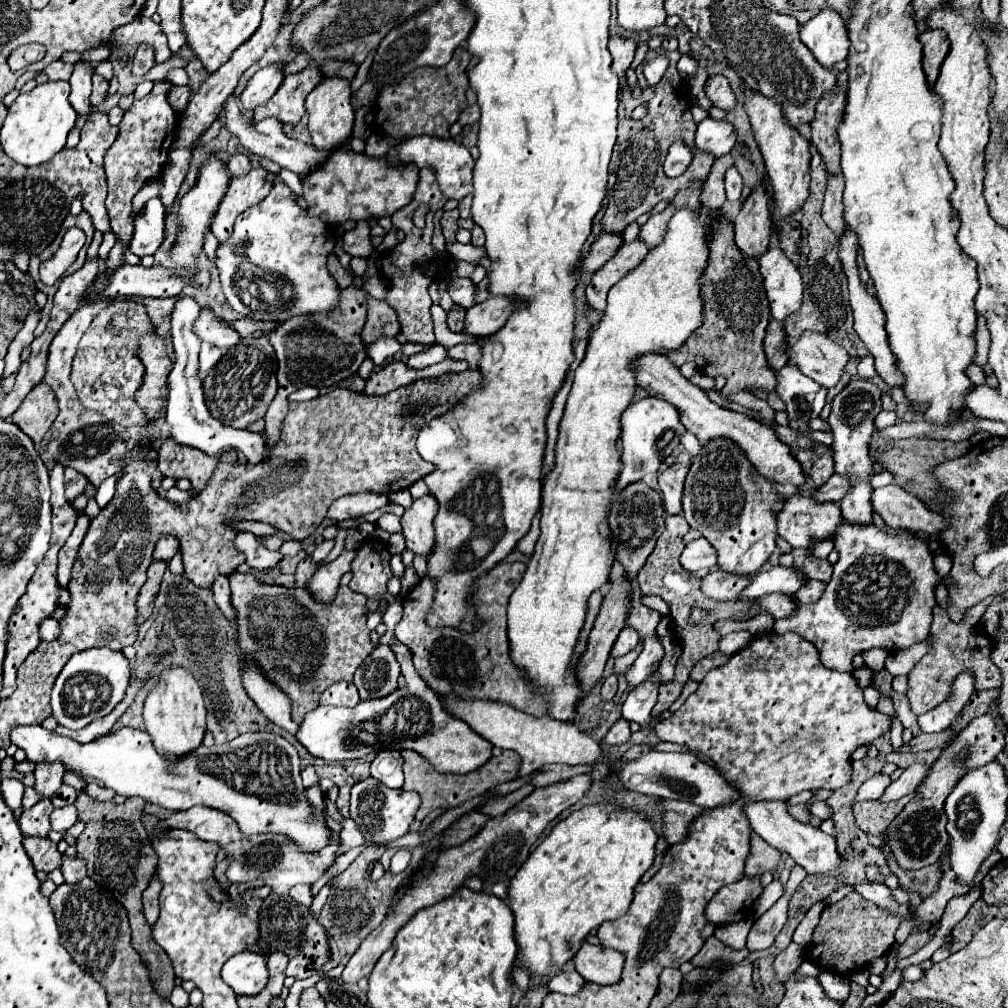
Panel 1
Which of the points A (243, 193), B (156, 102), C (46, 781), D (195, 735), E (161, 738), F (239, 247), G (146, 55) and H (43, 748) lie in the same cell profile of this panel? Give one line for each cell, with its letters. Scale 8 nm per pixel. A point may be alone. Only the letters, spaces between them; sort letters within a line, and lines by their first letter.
A
B
C
D E
F
G
H

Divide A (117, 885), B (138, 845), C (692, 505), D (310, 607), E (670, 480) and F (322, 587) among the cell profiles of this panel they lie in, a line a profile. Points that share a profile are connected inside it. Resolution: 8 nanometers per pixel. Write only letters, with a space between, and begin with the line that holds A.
A B
C
D
E
F

